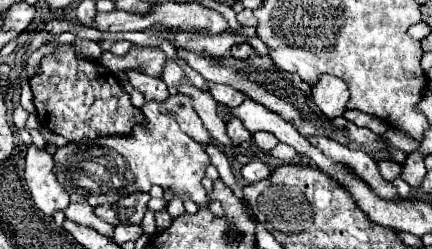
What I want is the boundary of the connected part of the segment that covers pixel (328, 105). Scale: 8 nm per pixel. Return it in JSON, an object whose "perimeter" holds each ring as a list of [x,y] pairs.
{"perimeter":[[[320,74],[316,84],[312,86],[312,98],[314,98],[314,104],[328,118],[336,118],[336,116],[344,114],[350,92],[348,92],[348,86],[344,84],[344,80],[330,76],[330,74]]]}

